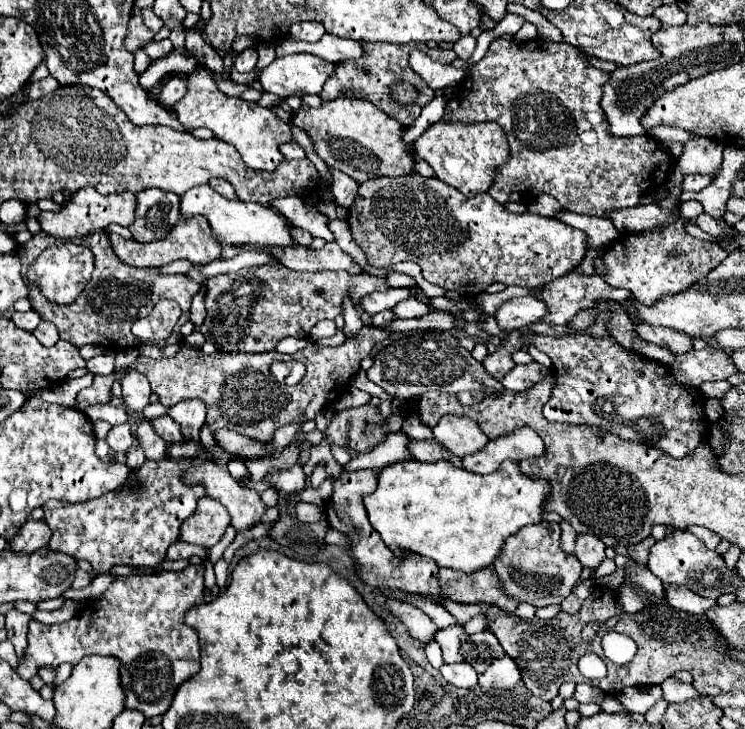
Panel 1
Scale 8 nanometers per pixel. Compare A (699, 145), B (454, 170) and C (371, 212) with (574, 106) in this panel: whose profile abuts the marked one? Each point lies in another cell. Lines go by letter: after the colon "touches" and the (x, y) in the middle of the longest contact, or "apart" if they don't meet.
A: touches (669, 172)
B: touches (504, 133)
C: touches (494, 198)

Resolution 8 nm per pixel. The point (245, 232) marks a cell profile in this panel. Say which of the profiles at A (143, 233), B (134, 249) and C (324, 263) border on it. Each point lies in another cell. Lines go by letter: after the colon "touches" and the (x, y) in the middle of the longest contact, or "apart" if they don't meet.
A: touches (178, 207)
B: touches (205, 220)
C: touches (259, 243)

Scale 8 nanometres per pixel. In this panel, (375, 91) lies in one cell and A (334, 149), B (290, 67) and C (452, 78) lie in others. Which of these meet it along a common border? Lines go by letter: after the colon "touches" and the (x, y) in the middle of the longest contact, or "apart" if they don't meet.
A: touches (372, 103)
B: touches (326, 80)
C: touches (418, 72)

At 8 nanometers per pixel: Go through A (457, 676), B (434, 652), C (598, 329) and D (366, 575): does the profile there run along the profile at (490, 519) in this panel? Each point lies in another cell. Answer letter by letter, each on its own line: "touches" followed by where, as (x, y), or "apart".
A: apart
B: apart
C: apart
D: touches (380, 535)

